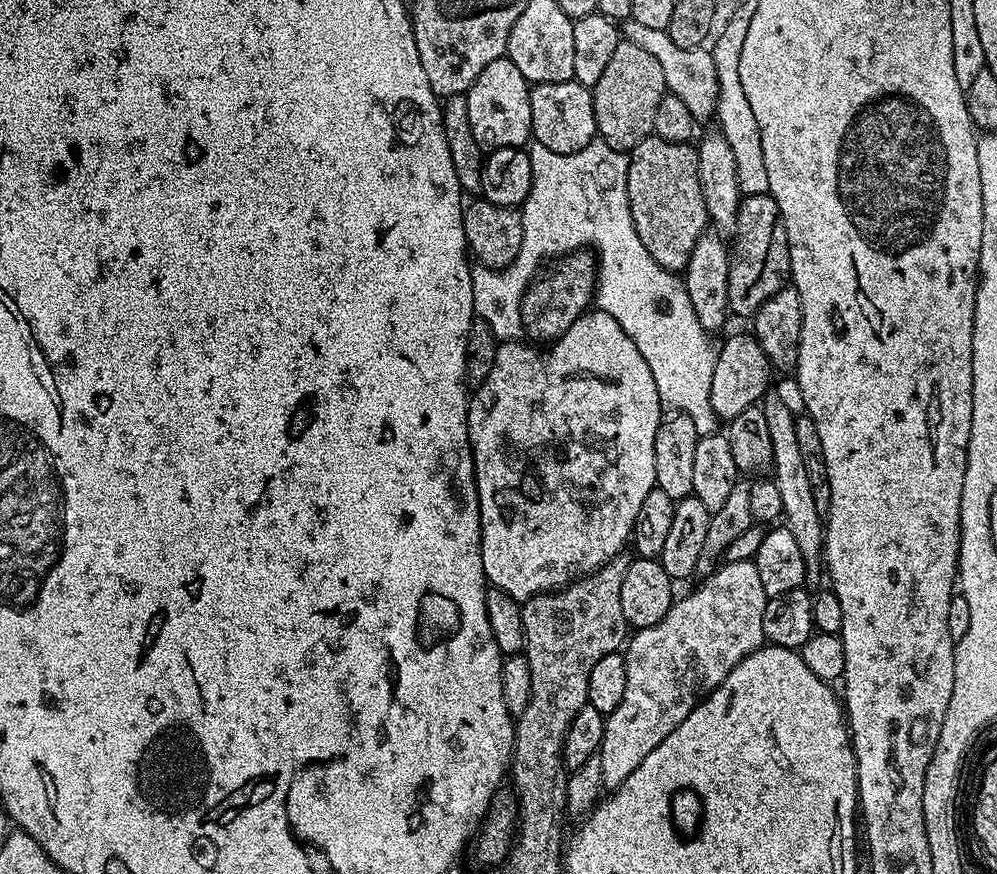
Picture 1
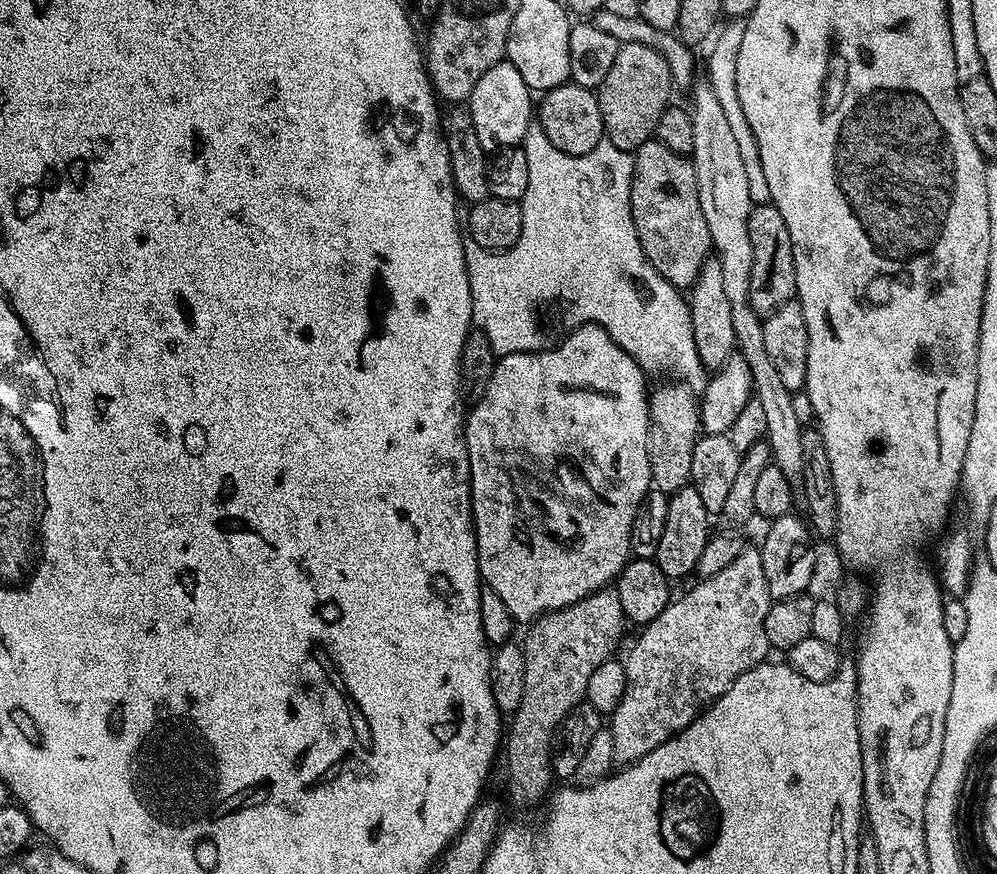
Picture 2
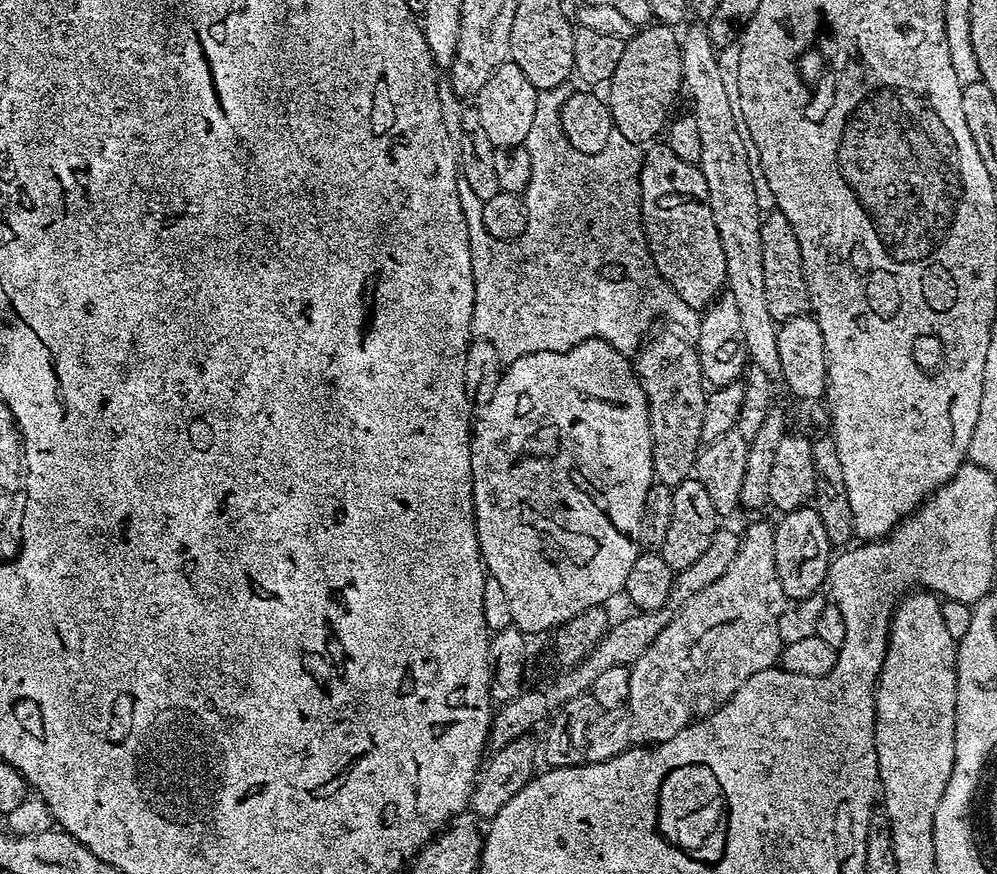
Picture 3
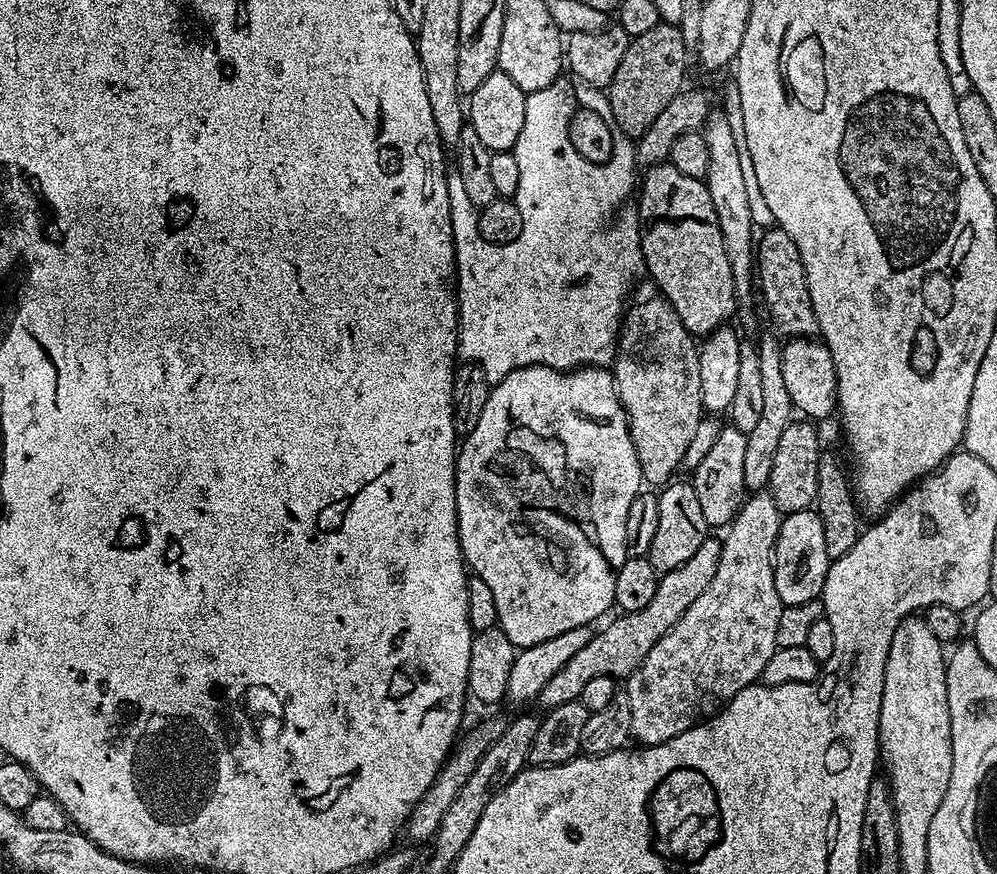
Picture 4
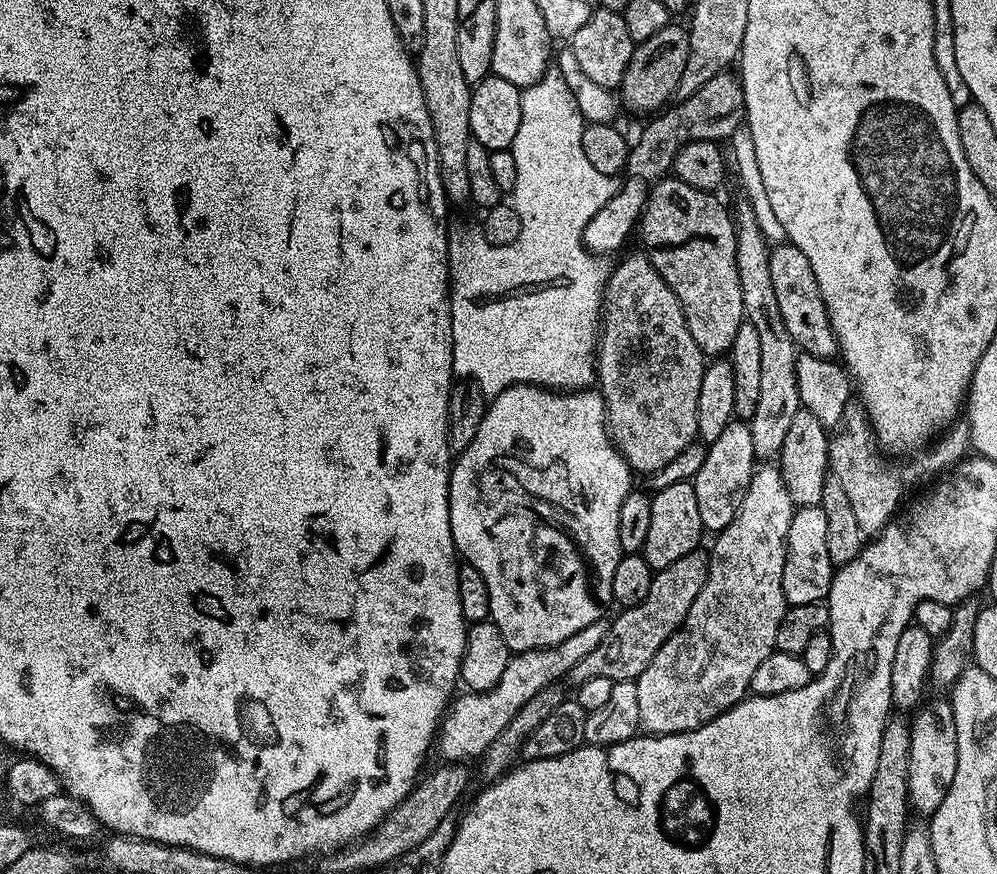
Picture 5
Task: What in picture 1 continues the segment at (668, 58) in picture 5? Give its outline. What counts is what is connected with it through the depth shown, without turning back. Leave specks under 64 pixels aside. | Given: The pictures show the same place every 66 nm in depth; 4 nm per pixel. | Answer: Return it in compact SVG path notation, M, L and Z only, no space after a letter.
M621 39L606 70L602 70L602 78L598 78L590 91L597 137L614 150L628 154L638 146L638 142L653 135L654 114L658 110L658 102L662 102L666 94L666 78L662 75L662 66L648 51L634 46L634 42Z

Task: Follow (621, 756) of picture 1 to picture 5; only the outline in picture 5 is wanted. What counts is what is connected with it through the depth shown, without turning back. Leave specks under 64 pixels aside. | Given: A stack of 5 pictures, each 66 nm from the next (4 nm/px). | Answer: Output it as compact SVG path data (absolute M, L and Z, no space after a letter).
M757 467L742 498L742 506L738 506L738 514L734 514L734 522L713 539L716 541L710 547L708 577L698 598L694 598L694 606L690 606L683 626L664 643L658 654L654 654L654 658L650 658L650 666L646 666L635 681L638 718L645 733L669 736L700 728L749 695L754 670L758 670L758 665L776 651L778 622L782 622L786 607L782 570L793 511L794 505L779 467Z

